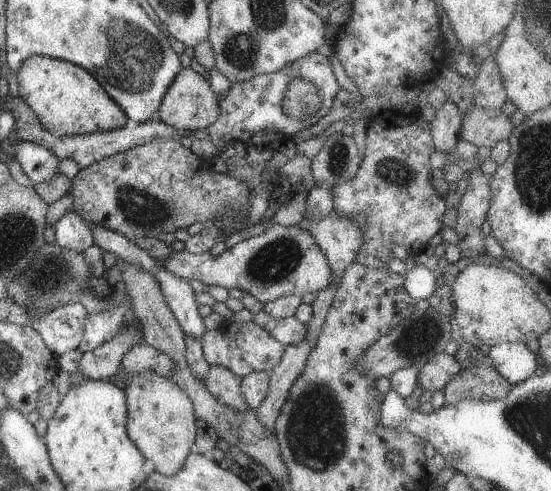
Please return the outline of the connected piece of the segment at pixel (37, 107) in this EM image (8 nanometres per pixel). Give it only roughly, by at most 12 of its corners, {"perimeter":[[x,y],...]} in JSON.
{"perimeter":[[29,55],[18,93],[56,137],[129,124],[87,70]]}

